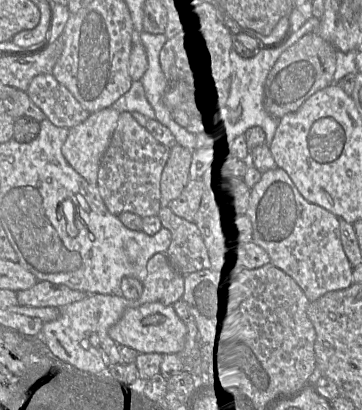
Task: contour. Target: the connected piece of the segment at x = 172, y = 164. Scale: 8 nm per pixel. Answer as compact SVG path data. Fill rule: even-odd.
M179 144L169 150L169 158L163 168L160 181L161 207L180 196L190 179L192 150Z

